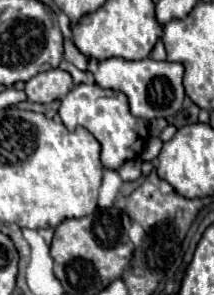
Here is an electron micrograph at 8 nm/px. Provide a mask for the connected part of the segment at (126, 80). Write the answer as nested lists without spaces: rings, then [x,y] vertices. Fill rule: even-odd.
[[[113,57],[113,59],[105,59],[99,63],[99,69],[95,71],[95,81],[103,89],[123,91],[129,99],[131,113],[141,119],[155,119],[155,117],[173,119],[175,113],[183,107],[183,99],[185,99],[185,91],[181,83],[183,81],[181,63],[153,61],[153,59],[125,61],[125,59]]]

